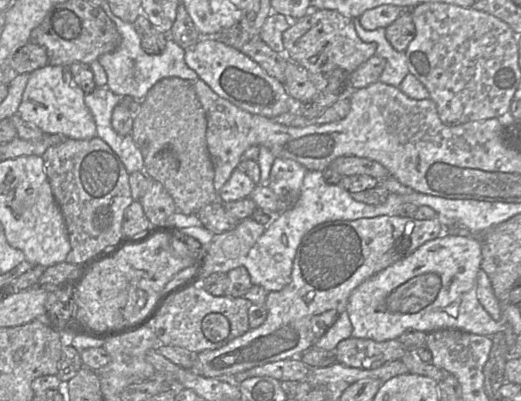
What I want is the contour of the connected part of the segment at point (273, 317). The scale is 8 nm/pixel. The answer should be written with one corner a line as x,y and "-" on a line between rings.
380,215
356,220
327,221
313,227
300,241
290,283
280,291
268,293
265,302
268,312
265,322
236,337
221,348
198,353
195,364
189,370
206,378
232,380
237,373
253,367
300,357
314,347
315,342
336,322
339,315
346,311
351,293
362,282
408,257
425,242
441,236
444,231
445,221
439,215
424,220
401,215

